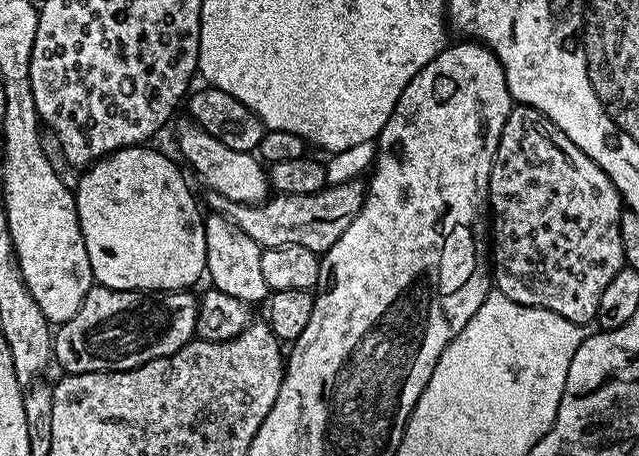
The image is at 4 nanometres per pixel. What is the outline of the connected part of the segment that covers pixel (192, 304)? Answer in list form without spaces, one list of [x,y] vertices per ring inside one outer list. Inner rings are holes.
[[[92,286],[81,302],[81,310],[73,318],[62,321],[53,332],[53,360],[63,367],[64,373],[73,372],[124,372],[145,362],[171,356],[181,346],[196,339],[199,302],[191,290],[177,292],[118,292],[112,288]]]

